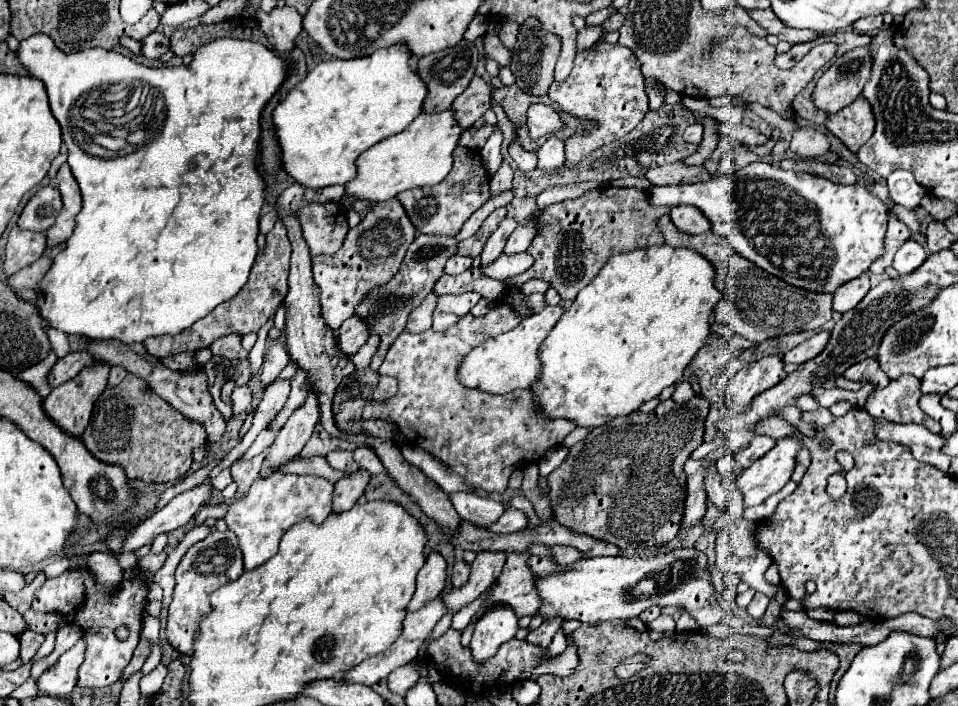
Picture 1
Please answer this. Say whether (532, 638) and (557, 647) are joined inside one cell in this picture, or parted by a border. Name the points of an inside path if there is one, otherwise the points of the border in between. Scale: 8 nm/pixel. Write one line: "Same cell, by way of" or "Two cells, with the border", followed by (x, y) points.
Two cells, with the border (545, 649), (547, 649), (548, 646), (550, 646), (555, 634), (561, 627)

